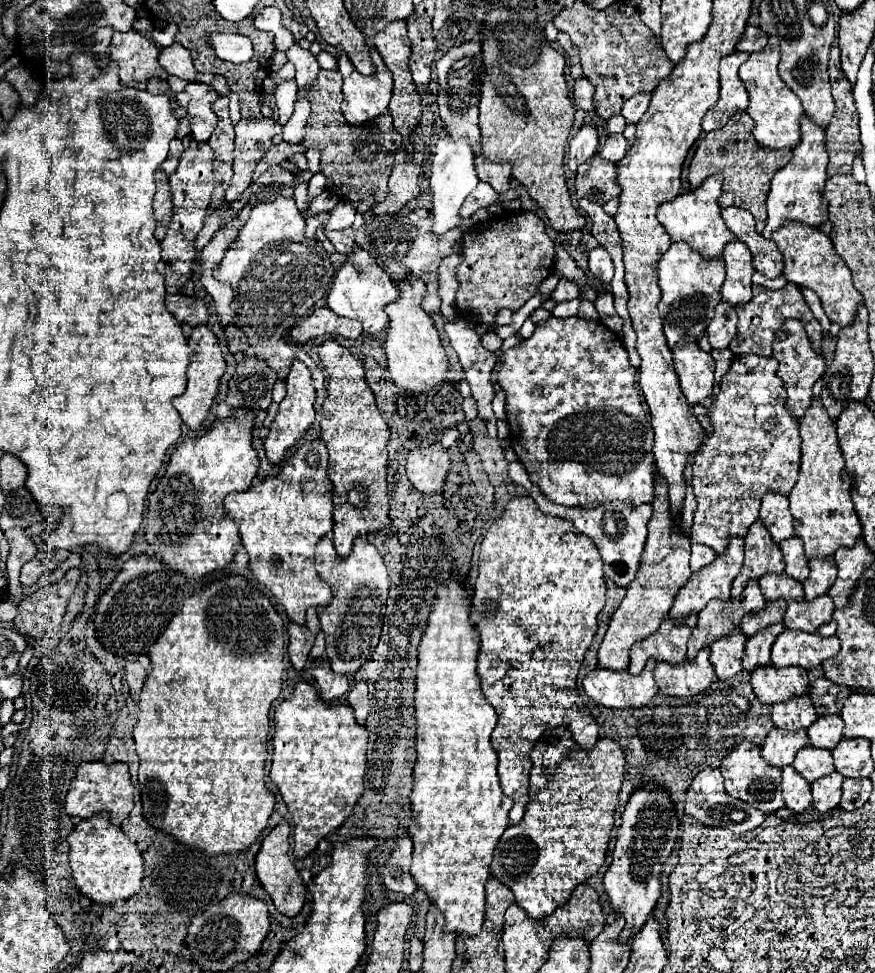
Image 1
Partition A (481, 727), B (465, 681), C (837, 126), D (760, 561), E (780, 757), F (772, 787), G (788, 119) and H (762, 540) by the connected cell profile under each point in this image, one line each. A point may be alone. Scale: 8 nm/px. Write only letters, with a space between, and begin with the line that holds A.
A B
C
D H
E
F
G

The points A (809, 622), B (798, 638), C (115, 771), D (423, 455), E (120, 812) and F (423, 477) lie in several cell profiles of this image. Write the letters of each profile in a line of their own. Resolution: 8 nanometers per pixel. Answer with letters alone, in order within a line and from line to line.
A
B
C E
D F

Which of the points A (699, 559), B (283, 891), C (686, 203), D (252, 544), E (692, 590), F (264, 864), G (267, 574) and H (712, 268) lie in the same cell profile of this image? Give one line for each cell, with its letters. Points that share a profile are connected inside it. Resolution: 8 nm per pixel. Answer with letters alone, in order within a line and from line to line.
A
B F
C
D G
E
H

